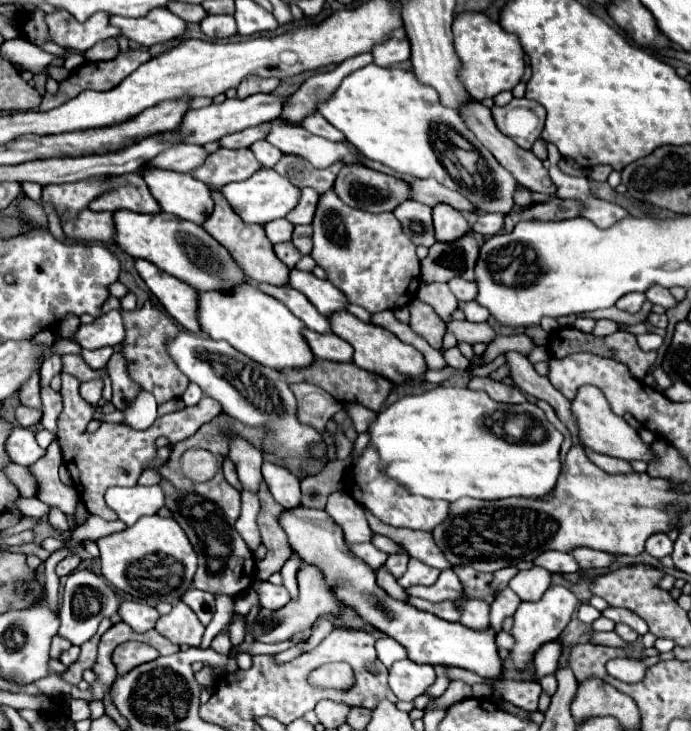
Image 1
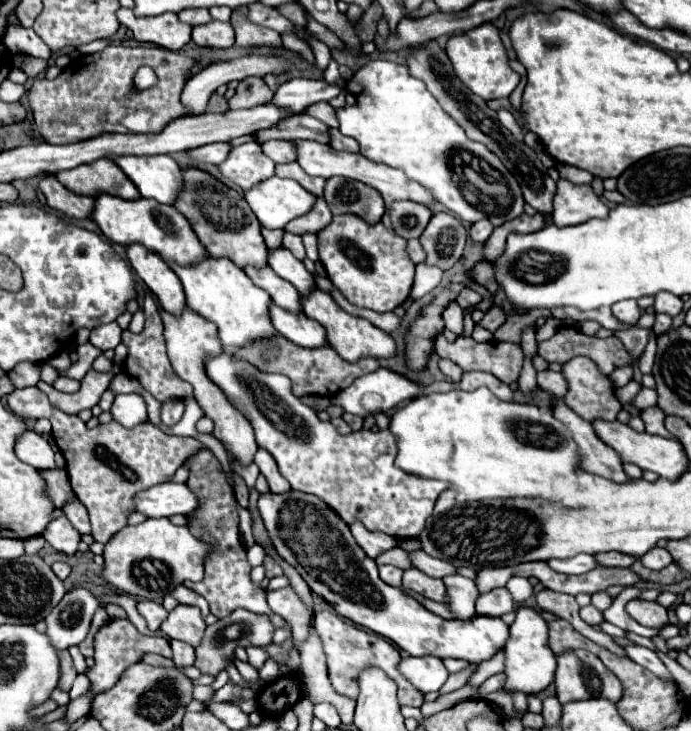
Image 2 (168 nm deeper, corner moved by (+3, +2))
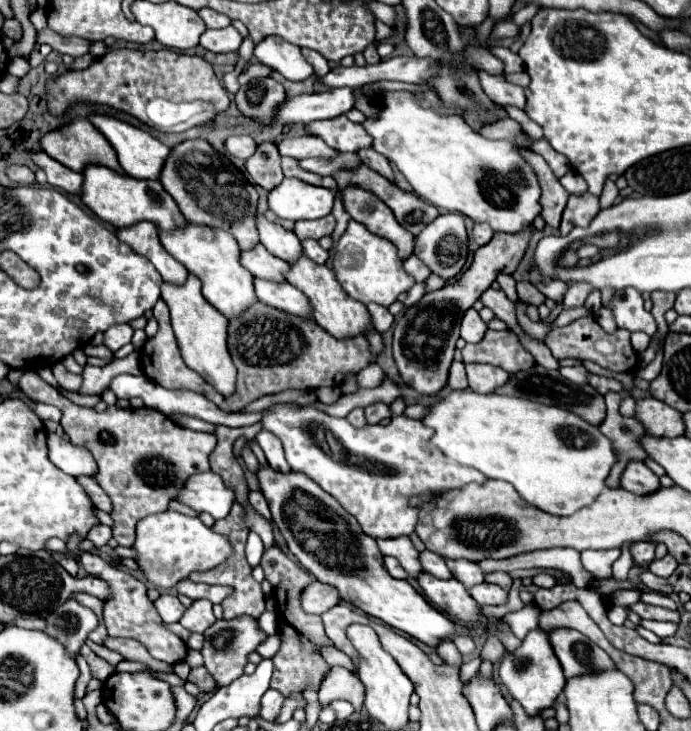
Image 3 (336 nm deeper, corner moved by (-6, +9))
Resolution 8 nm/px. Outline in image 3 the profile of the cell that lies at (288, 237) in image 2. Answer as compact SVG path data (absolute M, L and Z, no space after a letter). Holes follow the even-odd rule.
M304 240L304 242L302 242L302 248L304 248L304 254L306 254L308 258L312 258L314 262L326 264L326 260L328 260L328 250L324 250L316 240Z

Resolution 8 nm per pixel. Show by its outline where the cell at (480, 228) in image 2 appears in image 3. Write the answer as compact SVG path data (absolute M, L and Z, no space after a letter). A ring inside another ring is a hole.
M474 224L472 236L474 236L474 240L476 240L478 246L484 246L484 244L488 244L492 240L494 234L492 234L492 228L488 224Z

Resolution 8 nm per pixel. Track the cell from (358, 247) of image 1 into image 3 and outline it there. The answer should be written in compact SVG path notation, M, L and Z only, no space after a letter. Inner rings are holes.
M350 220L346 232L338 240L336 254L332 258L332 268L348 296L362 304L376 302L382 306L390 306L398 298L398 294L408 292L414 286L412 276L406 274L402 268L402 260L398 258L396 246L386 238L370 234L366 226L358 224L356 220Z

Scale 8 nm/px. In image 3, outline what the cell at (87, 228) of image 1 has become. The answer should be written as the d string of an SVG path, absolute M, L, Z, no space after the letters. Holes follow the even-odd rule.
M38 150L32 154L32 160L38 168L42 168L48 176L48 184L54 186L54 188L60 188L64 192L70 192L70 194L76 194L80 192L82 188L82 174L80 172L74 172L66 166L62 166L60 162L56 162L54 158L50 158L46 152Z

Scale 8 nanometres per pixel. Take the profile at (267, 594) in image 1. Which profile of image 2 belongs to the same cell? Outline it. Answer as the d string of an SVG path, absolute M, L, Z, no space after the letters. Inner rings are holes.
M291 587L269 591L267 593L267 605L273 609L273 613L281 615L293 625L293 639L301 641L307 637L307 625L309 625L309 611L307 607L299 601L295 591Z

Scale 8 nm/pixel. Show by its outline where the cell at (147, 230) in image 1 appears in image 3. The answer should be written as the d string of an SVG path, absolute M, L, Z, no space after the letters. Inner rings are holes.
M100 164L86 166L82 176L84 176L82 194L80 194L82 202L96 216L110 222L116 228L132 226L134 222L142 222L142 220L150 220L164 230L174 230L174 228L180 228L182 224L186 224L178 206L172 202L172 196L164 190L164 186L160 182L130 178L126 174L118 174L118 172L106 168L106 166L100 166Z

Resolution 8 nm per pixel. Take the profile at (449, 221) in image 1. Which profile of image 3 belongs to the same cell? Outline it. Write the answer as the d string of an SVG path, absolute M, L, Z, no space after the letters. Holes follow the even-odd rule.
M456 212L440 214L414 242L414 254L444 280L452 280L466 264L468 238L464 218Z

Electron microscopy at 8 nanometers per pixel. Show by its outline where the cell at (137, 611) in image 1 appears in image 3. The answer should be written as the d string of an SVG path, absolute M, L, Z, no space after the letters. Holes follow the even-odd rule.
M162 594L154 604L156 604L158 614L162 616L162 620L164 620L166 624L178 622L178 620L182 618L184 610L186 610L186 608L182 606L182 602L180 602L176 596L170 596L170 594Z

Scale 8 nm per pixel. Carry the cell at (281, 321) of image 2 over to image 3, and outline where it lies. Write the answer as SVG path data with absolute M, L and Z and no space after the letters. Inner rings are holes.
M254 278L254 292L258 300L288 314L296 314L302 318L312 318L310 304L302 292L298 292L288 282L270 282L262 278Z

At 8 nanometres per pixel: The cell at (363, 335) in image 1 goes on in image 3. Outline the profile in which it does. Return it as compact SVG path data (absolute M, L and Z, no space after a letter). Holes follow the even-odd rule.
M302 254L296 264L290 264L290 270L284 274L284 278L290 284L294 284L302 294L306 294L310 308L314 310L316 324L322 326L328 334L332 334L336 338L348 338L348 336L364 334L372 326L366 306L362 302L352 300L344 292L344 288L336 280L336 274L328 266L320 266L316 262L310 262L310 258L306 258L306 254Z

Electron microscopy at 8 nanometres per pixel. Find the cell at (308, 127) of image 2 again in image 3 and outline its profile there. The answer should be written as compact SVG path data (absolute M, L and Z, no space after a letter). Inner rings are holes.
M346 116L310 122L308 132L322 138L330 148L338 152L358 152L360 148L372 146L366 130L362 130L360 124L350 122Z

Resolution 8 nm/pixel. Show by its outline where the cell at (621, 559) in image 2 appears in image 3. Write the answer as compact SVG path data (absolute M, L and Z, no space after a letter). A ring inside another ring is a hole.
M634 542L630 548L630 552L634 556L634 564L648 566L654 560L654 550L656 550L656 544L652 544L652 542Z

